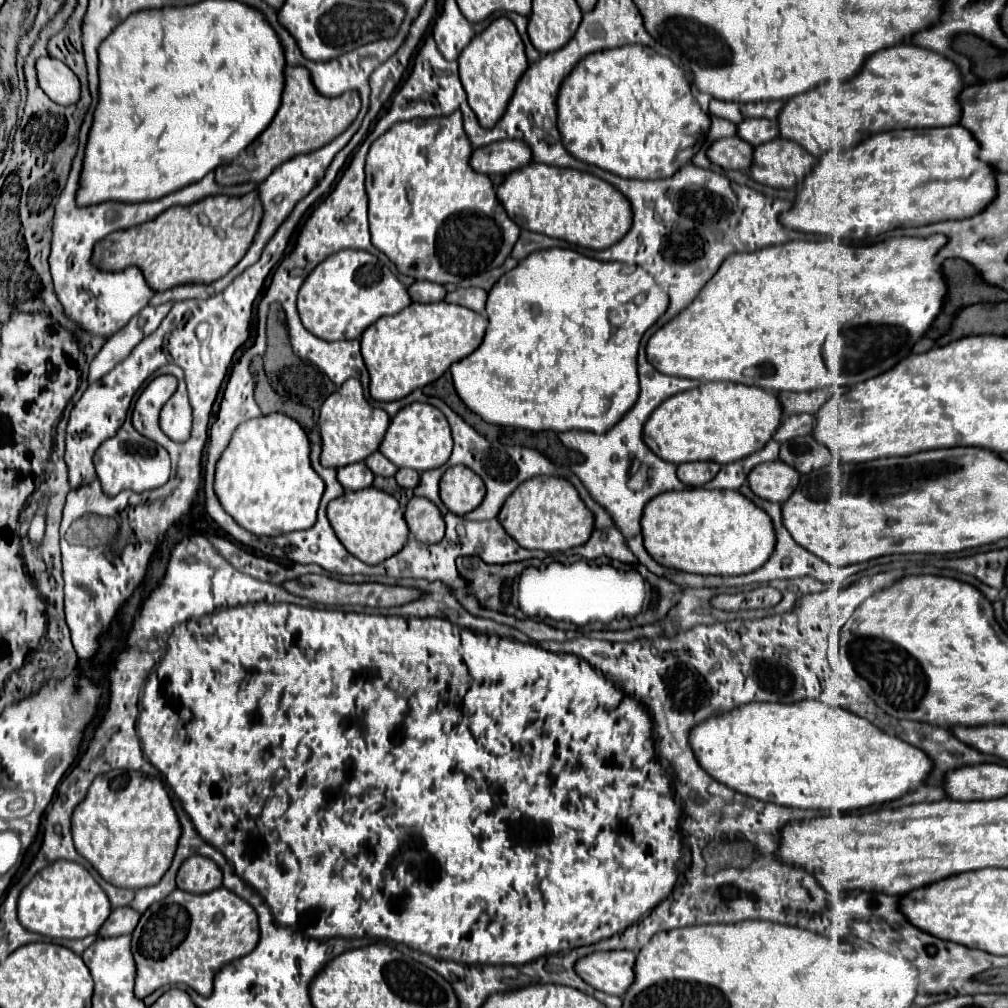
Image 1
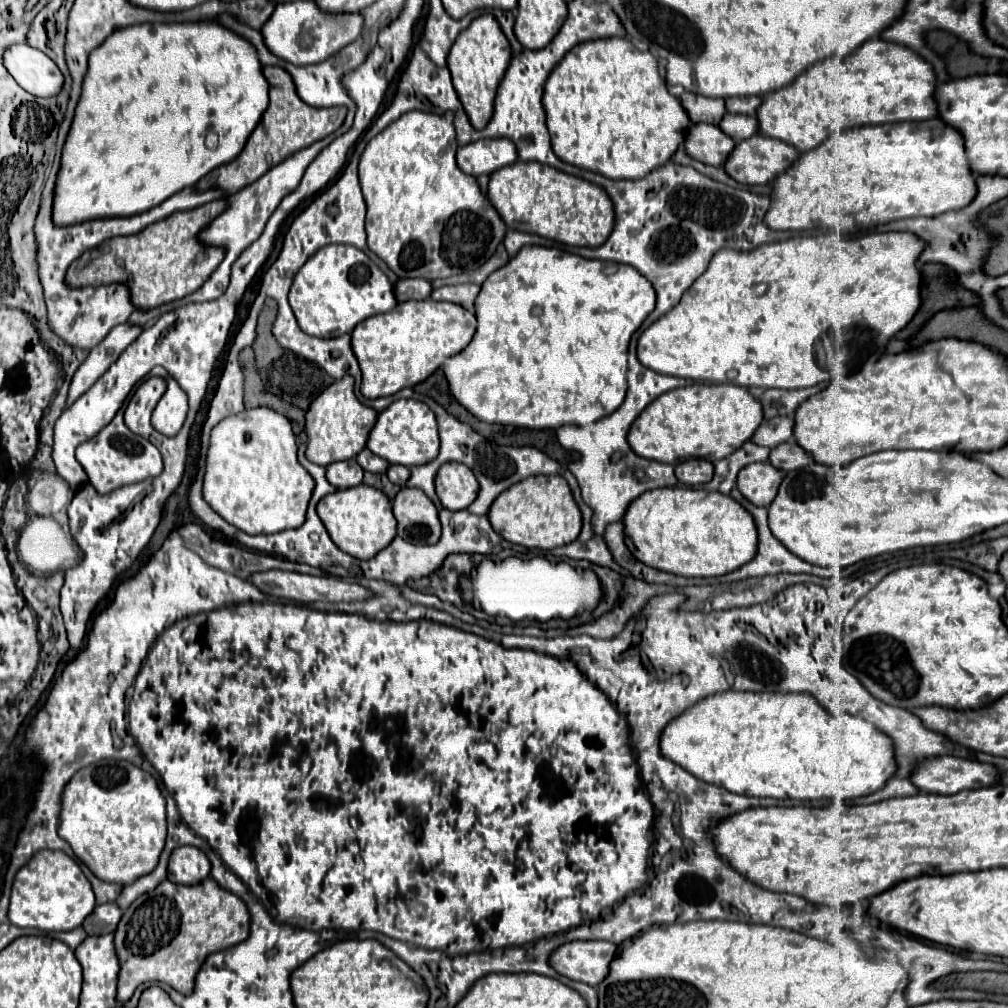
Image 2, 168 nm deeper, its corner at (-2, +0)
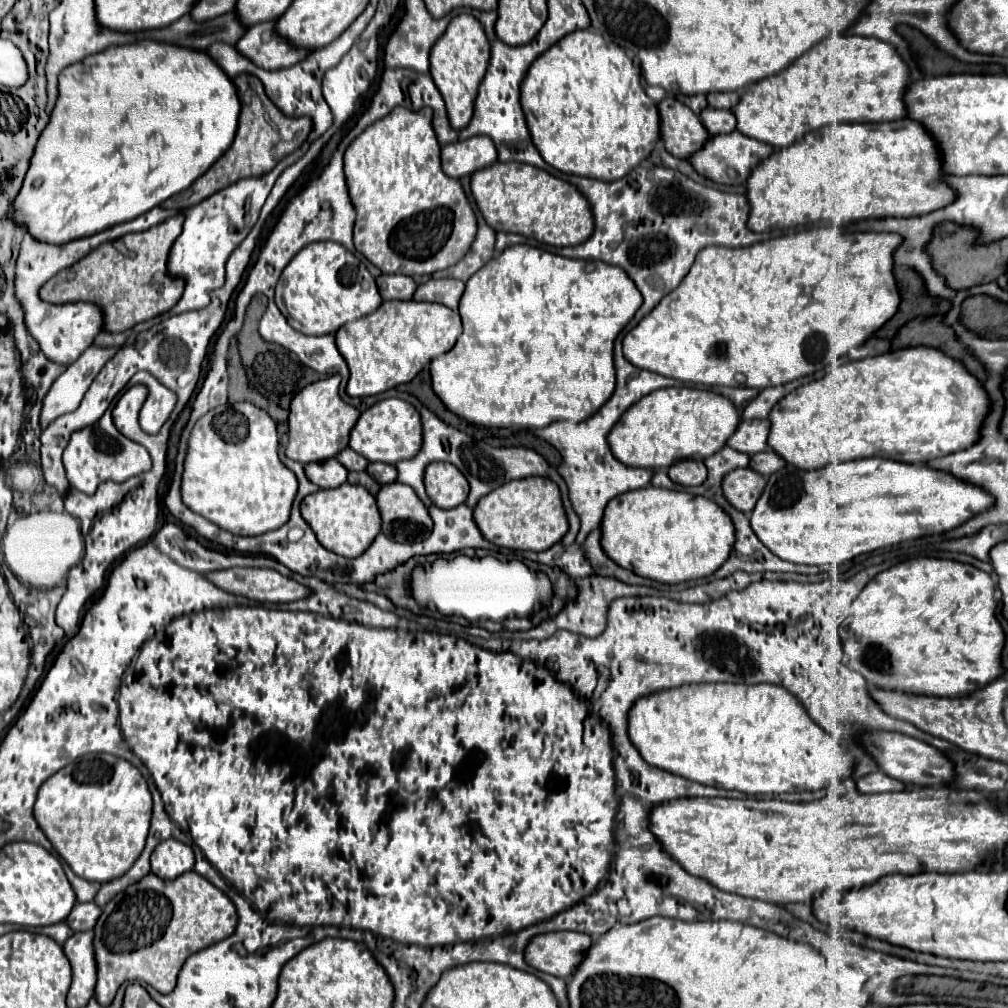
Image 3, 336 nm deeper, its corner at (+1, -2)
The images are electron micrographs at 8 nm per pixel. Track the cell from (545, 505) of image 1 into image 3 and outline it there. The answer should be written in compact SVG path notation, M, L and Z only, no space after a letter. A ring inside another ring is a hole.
M540 476L512 480L498 486L476 504L474 520L488 542L510 550L542 552L558 544L568 532L568 518L562 506L560 488L550 478Z

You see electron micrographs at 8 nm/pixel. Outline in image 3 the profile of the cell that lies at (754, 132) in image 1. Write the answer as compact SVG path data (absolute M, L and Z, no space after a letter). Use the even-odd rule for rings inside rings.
M706 108L702 112L702 122L710 130L712 136L718 134L730 134L736 130L736 116L730 110L716 110L716 108Z

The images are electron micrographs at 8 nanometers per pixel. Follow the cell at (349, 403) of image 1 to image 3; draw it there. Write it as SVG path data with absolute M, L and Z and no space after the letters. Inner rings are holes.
M334 374L330 378L318 380L308 390L300 390L290 406L290 442L286 446L286 456L292 460L298 460L302 464L310 462L322 462L326 458L334 458L338 452L348 448L350 432L356 426L360 418L360 410L346 404L340 394L340 374Z

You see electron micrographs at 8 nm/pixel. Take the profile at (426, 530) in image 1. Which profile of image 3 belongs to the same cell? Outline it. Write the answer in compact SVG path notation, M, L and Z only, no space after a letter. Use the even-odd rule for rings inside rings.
M400 482L386 484L376 494L376 500L382 514L382 534L386 538L392 538L394 542L422 542L432 534L432 518L428 514L428 508L420 502L410 486L404 486Z

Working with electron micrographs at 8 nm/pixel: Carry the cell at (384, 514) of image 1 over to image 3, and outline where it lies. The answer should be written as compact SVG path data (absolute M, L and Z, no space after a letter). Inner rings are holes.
M342 484L330 490L318 490L316 494L306 496L302 502L302 518L310 524L318 542L326 550L344 558L358 558L360 554L364 554L364 550L368 550L368 546L374 542L382 528L376 498L366 488L352 484Z

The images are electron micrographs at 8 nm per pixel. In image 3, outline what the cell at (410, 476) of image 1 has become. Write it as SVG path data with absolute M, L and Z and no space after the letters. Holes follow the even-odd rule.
M374 462L374 464L370 464L370 466L368 466L368 474L370 474L376 482L380 482L380 484L392 484L392 482L396 482L396 478L398 478L396 468L390 466L390 464L384 464L384 462Z

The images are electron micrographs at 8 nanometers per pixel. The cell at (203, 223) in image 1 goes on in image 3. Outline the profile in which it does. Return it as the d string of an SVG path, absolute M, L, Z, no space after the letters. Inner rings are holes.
M176 214L146 232L122 236L114 242L100 244L74 266L50 278L40 296L52 304L96 302L104 310L104 330L124 332L132 326L168 312L184 292L184 280L168 274L168 254L176 236L180 236L184 214Z

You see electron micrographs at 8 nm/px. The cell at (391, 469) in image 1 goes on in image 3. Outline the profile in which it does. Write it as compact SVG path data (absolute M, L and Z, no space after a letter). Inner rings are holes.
M346 448L342 450L338 456L336 456L348 470L356 470L356 472L362 472L368 468L368 460L360 454L356 454L352 448Z

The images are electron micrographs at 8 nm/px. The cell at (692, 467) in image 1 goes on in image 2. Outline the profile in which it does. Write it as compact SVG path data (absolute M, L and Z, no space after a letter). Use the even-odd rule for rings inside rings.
M685 460L675 466L675 476L687 486L707 484L713 478L713 464L709 460Z

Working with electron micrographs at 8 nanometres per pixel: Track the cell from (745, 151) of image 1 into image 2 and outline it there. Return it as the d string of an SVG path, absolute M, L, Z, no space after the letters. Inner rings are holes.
M699 122L689 126L683 146L687 156L709 166L719 166L727 160L735 142L727 134L723 134L719 126Z

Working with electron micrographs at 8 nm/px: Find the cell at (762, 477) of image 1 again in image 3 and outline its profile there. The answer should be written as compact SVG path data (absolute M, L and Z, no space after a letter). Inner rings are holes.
M736 468L726 474L722 482L722 490L726 498L736 506L740 512L750 514L766 488L766 478L750 468Z

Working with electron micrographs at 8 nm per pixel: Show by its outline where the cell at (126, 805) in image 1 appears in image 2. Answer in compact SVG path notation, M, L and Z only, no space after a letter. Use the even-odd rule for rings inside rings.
M99 760L81 768L81 772L75 772L75 776L67 782L67 788L63 788L59 836L69 842L73 854L103 882L115 882L121 886L131 884L157 866L167 836L165 798L149 772L127 760Z

